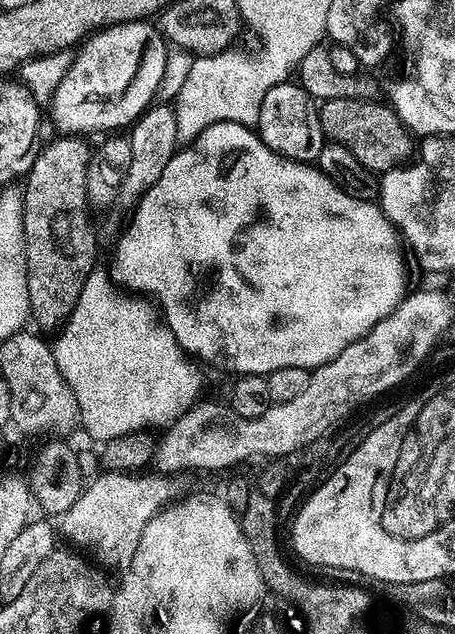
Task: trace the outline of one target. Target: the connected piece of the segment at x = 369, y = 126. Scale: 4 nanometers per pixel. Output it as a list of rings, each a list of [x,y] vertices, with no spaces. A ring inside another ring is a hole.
[[[368,98],[328,100],[318,106],[318,119],[323,139],[327,143],[335,142],[348,148],[348,152],[352,152],[352,156],[356,156],[356,160],[360,160],[364,168],[385,172],[403,165],[411,157],[410,132],[394,117],[389,105],[382,103],[381,106],[378,100]]]

